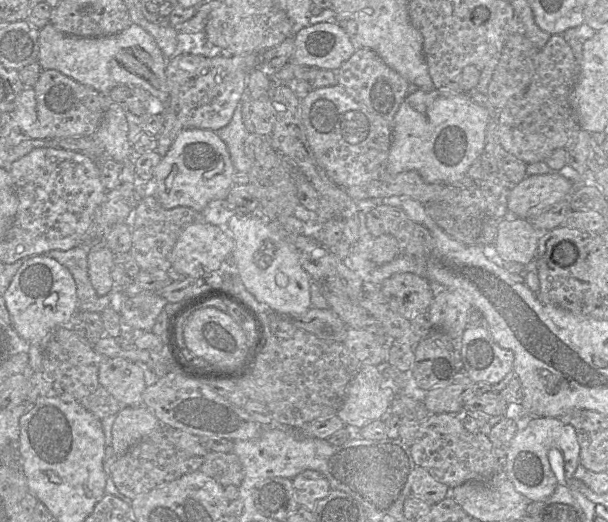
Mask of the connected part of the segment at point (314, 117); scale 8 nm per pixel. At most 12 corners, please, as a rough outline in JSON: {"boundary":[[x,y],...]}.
{"boundary":[[341,85],[311,89],[301,118],[339,187],[386,170],[392,124]]}

